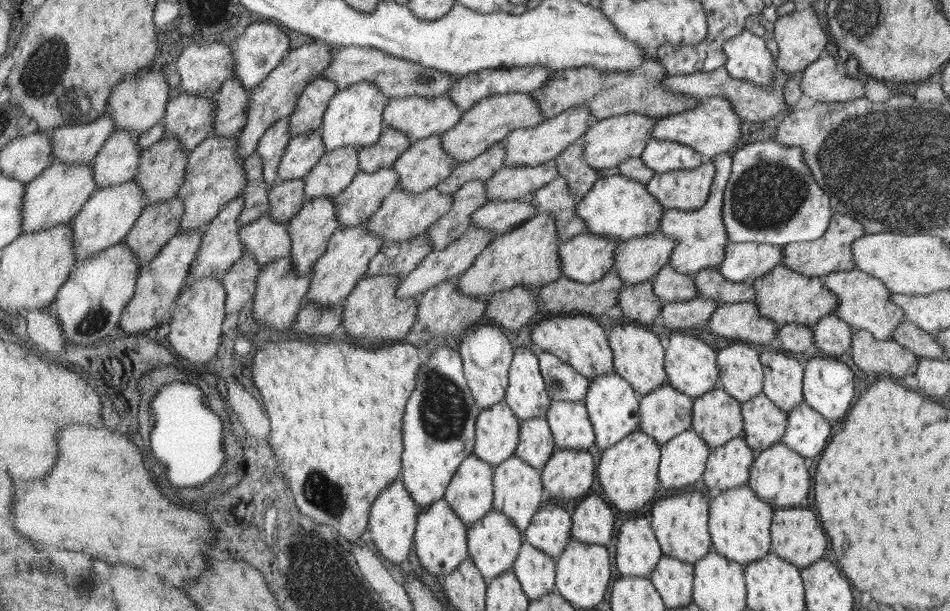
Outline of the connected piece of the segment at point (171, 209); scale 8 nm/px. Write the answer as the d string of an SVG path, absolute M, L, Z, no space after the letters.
M178 196L150 204L126 235L124 244L132 250L140 265L149 263L178 234L185 204Z

